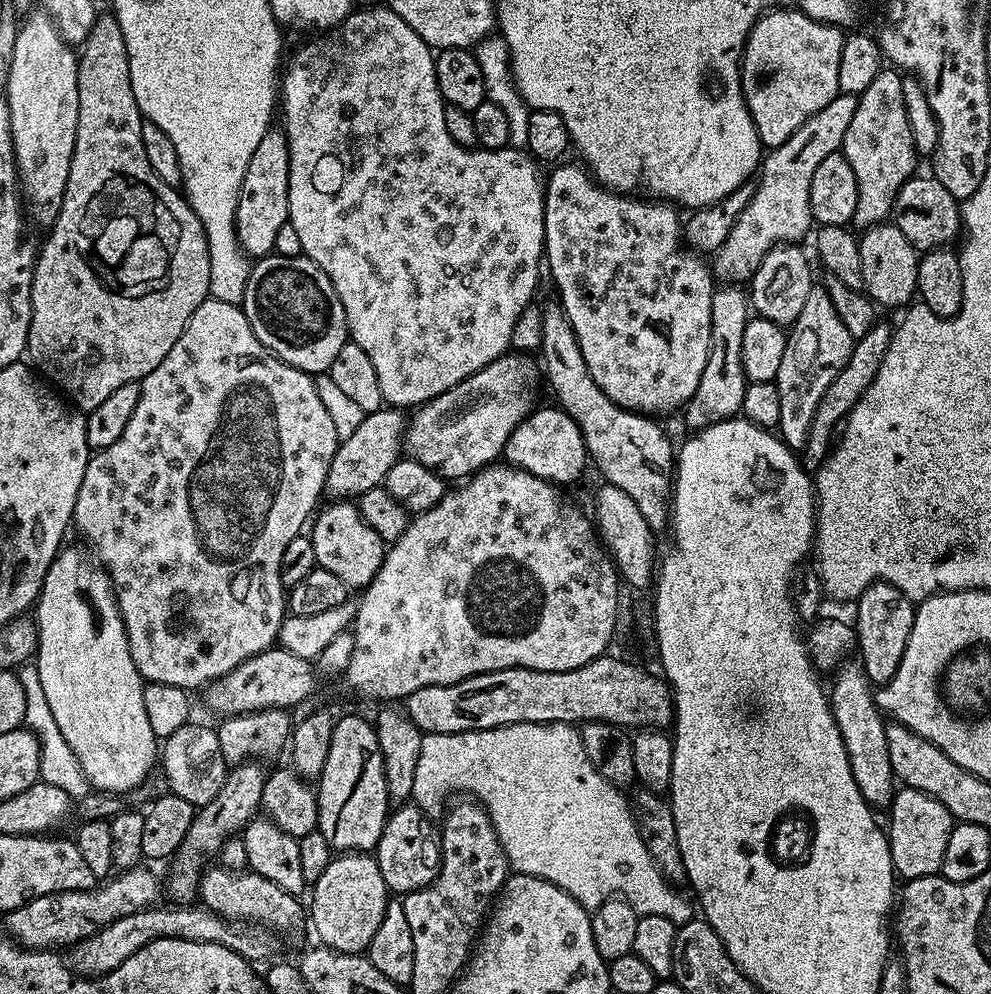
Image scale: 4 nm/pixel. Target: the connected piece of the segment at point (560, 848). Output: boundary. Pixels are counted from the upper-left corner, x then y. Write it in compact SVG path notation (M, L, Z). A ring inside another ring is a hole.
M507 724L483 728L480 732L425 734L422 750L418 753L418 767L414 770L411 803L436 818L445 811L451 792L467 794L486 809L513 873L537 876L556 884L589 910L602 906L602 902L619 898L630 902L640 917L662 914L662 918L670 918L670 922L678 926L693 919L694 908L692 912L691 906L660 875L649 856L632 856L634 828L628 822L620 824L621 793L594 770L590 758L586 758L580 733L573 725Z

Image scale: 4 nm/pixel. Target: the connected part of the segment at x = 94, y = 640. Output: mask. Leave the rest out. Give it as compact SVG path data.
M61 547L54 558L44 579L40 599L34 605L39 640L34 665L50 714L54 714L62 737L77 755L91 787L113 794L135 793L158 764L158 739L151 730L143 702L146 681L141 678L138 666L134 666L128 635L116 604L116 590L107 570L83 547L68 547Z

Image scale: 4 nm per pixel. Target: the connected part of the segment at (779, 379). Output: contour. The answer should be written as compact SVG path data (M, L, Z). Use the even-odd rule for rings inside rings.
M822 286L812 287L802 305L802 314L798 314L798 318L790 326L786 354L782 354L782 363L778 365L774 381L781 400L778 435L787 448L802 450L806 446L818 402L822 394L826 394L826 386L830 386L830 382L834 382L834 378L842 374L842 366L846 366L850 358L853 343L850 330L846 330L842 318L838 318L838 310L834 310L834 302L830 302L828 291Z

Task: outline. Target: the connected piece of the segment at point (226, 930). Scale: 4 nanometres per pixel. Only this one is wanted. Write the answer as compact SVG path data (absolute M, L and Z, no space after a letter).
M184 902L181 903L179 906L168 906L172 908L160 908L161 906L153 906L150 908L143 908L142 910L138 910L134 914L126 914L126 918L118 918L118 922L110 922L110 926L106 926L102 930L98 930L93 936L88 936L85 940L79 940L76 944L71 945L67 949L66 952L66 963L73 972L76 973L77 976L83 976L85 978L95 978L98 976L107 976L109 972L112 972L118 966L122 966L122 962L126 962L126 958L130 958L130 954L138 954L138 950L142 950L142 946L146 946L150 942L154 942L158 938L182 938L183 940L189 940L190 942L214 942L215 944L221 944L222 946L226 946L230 950L234 950L243 960L249 962L257 962L256 960L264 960L267 961L269 958L267 956L272 956L276 952L276 936L277 933L273 931L271 928L265 928L263 924L249 924L247 922L240 923L240 922L233 922L231 920L224 919L223 916L219 916L218 914L214 914L209 910L209 908L205 908L203 906L197 906L195 903L192 902Z

